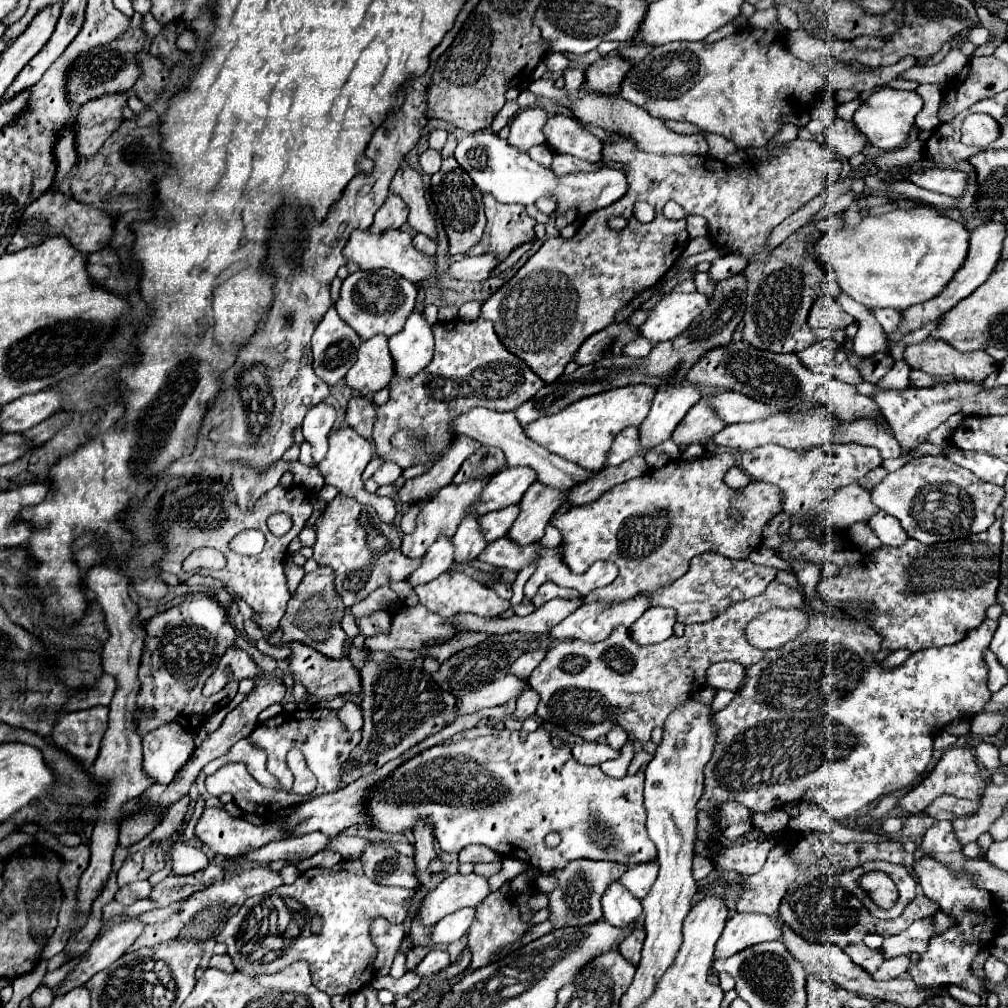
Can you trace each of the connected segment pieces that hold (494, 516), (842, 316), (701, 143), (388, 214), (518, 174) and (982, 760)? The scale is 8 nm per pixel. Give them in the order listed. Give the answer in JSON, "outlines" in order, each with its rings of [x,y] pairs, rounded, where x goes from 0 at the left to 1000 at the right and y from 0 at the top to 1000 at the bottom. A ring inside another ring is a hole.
{"outlines":[[[[506,501],[506,503],[486,507],[480,513],[476,513],[476,521],[478,521],[482,537],[492,537],[496,535],[496,531],[502,531],[514,511],[516,511],[516,503]]],[[[813,293],[802,311],[802,322],[806,326],[817,324],[817,326],[827,328],[827,326],[839,326],[845,320],[849,320],[849,316],[837,311],[835,307],[831,307],[829,299],[819,293]]],[[[573,66],[562,68],[560,78],[562,78],[560,88],[571,100],[569,106],[567,106],[567,110],[569,110],[571,116],[575,116],[581,122],[593,124],[593,126],[597,126],[597,128],[601,128],[605,132],[621,134],[621,136],[625,136],[625,138],[631,140],[633,148],[645,150],[645,152],[651,152],[651,154],[673,154],[673,152],[698,154],[702,150],[702,142],[700,142],[700,138],[696,134],[692,134],[692,132],[690,134],[673,134],[673,132],[667,132],[663,126],[659,126],[657,118],[645,116],[643,110],[639,110],[637,106],[631,106],[631,104],[623,102],[617,96],[597,96],[597,94],[589,94],[589,92],[579,92],[577,90],[579,70],[577,68],[573,68]],[[633,140],[637,140],[637,142],[633,142]]],[[[385,193],[385,197],[381,199],[381,205],[373,211],[373,217],[369,221],[369,231],[379,231],[387,225],[397,225],[399,221],[403,221],[405,215],[405,203],[395,195],[395,193]]],[[[484,130],[468,132],[462,138],[458,138],[450,150],[450,156],[464,170],[470,184],[478,191],[490,193],[496,201],[518,201],[518,203],[528,203],[536,195],[552,195],[550,213],[560,213],[562,209],[567,207],[573,211],[573,215],[581,215],[583,211],[613,199],[623,188],[619,170],[605,166],[597,166],[585,172],[575,170],[554,176],[548,168],[538,166],[536,162],[528,160],[526,154],[516,152],[512,146],[506,146],[500,138]]],[[[970,737],[966,741],[966,747],[968,747],[968,753],[974,761],[982,763],[982,765],[988,765],[992,761],[992,749],[990,749],[990,741],[984,739],[984,737]]]]}

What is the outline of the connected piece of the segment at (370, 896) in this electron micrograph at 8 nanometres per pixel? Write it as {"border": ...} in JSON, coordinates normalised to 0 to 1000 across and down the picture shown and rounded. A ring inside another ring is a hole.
{"border":[[[339,854],[327,862],[306,862],[302,864],[290,878],[278,878],[262,888],[248,890],[236,904],[236,908],[228,910],[224,920],[216,926],[214,934],[224,934],[226,938],[226,947],[232,951],[232,957],[236,963],[244,967],[260,967],[260,965],[272,965],[282,961],[284,957],[302,951],[308,957],[308,967],[310,975],[325,985],[327,989],[331,987],[349,987],[357,983],[363,975],[369,973],[371,969],[371,951],[373,951],[373,938],[367,928],[369,914],[379,910],[385,916],[399,916],[405,900],[401,894],[409,888],[409,882],[399,882],[399,880],[383,880],[367,874],[359,858],[355,854]],[[272,906],[276,906],[276,920],[272,924]],[[312,906],[317,906],[321,912],[319,924],[317,926],[308,926],[308,912]]]}

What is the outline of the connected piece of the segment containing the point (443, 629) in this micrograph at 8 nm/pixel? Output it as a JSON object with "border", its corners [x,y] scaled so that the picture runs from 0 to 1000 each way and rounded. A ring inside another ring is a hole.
{"border":[[[419,598],[411,602],[401,602],[389,612],[389,622],[385,628],[369,630],[361,636],[363,644],[391,646],[391,644],[419,644],[431,634],[446,634],[452,630],[452,620],[429,606]]]}

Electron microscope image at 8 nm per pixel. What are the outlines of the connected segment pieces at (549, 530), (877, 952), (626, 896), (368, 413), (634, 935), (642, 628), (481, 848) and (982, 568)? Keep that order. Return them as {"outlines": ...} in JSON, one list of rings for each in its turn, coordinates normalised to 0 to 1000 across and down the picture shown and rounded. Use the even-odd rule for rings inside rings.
{"outlines":[[[[546,519],[546,521],[542,523],[542,529],[540,529],[540,533],[536,535],[536,539],[538,539],[538,541],[556,541],[556,535],[558,535],[556,527]]],[[[849,936],[849,938],[843,938],[837,941],[839,947],[849,955],[853,957],[857,963],[861,965],[867,965],[875,955],[877,955],[877,945],[875,941],[863,941],[859,939],[857,936]]],[[[615,874],[603,878],[603,884],[599,884],[595,896],[599,902],[599,912],[611,920],[619,920],[637,906],[635,894],[621,880],[615,880]]],[[[351,392],[343,402],[343,420],[361,436],[367,436],[373,420],[373,402],[369,400],[369,396]]],[[[629,922],[629,924],[613,938],[613,943],[617,945],[619,951],[623,951],[625,955],[633,957],[633,953],[635,953],[635,943],[637,943],[637,936],[639,936],[639,922]]],[[[645,602],[639,610],[625,622],[625,632],[635,640],[649,640],[667,630],[671,618],[671,608],[663,602]]],[[[464,838],[454,846],[454,852],[456,852],[456,856],[462,856],[462,854],[466,854],[466,856],[486,856],[486,854],[496,854],[498,848],[488,844],[482,838]]],[[[988,515],[988,517],[984,519],[984,523],[982,523],[980,527],[976,527],[976,529],[968,529],[968,531],[962,531],[962,533],[958,533],[958,535],[927,539],[927,541],[917,541],[917,539],[913,539],[913,537],[909,537],[909,535],[901,535],[895,543],[881,543],[881,541],[875,541],[873,545],[867,545],[865,549],[859,549],[859,551],[857,551],[857,561],[851,561],[851,563],[847,563],[847,561],[835,563],[829,572],[813,576],[810,582],[811,589],[815,596],[819,596],[821,600],[833,602],[833,604],[837,604],[837,606],[843,606],[843,610],[845,610],[847,614],[857,614],[857,616],[861,616],[861,620],[875,632],[875,644],[883,644],[885,648],[891,646],[891,644],[901,644],[901,646],[909,648],[909,646],[919,644],[919,642],[935,642],[935,640],[950,638],[950,636],[954,636],[954,634],[958,632],[958,628],[960,628],[962,624],[968,624],[968,622],[974,618],[974,614],[978,612],[978,604],[988,598],[990,570],[992,570],[992,566],[990,566],[990,561],[992,561],[992,539],[994,539],[994,525],[992,525],[992,521],[994,521],[994,517]],[[851,596],[867,598],[867,602],[863,602],[863,604],[851,602]]]]}

